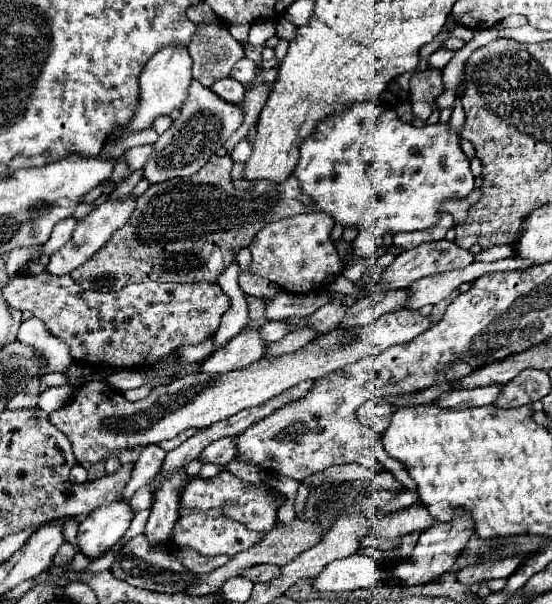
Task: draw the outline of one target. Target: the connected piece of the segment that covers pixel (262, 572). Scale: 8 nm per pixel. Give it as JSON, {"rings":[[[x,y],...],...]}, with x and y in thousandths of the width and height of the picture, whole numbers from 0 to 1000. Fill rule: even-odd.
{"rings":[[[466,934],[466,937],[455,937],[451,944],[444,944],[437,954],[451,957],[455,964],[487,964],[491,957],[505,954],[505,937],[498,937],[498,934]]]}

